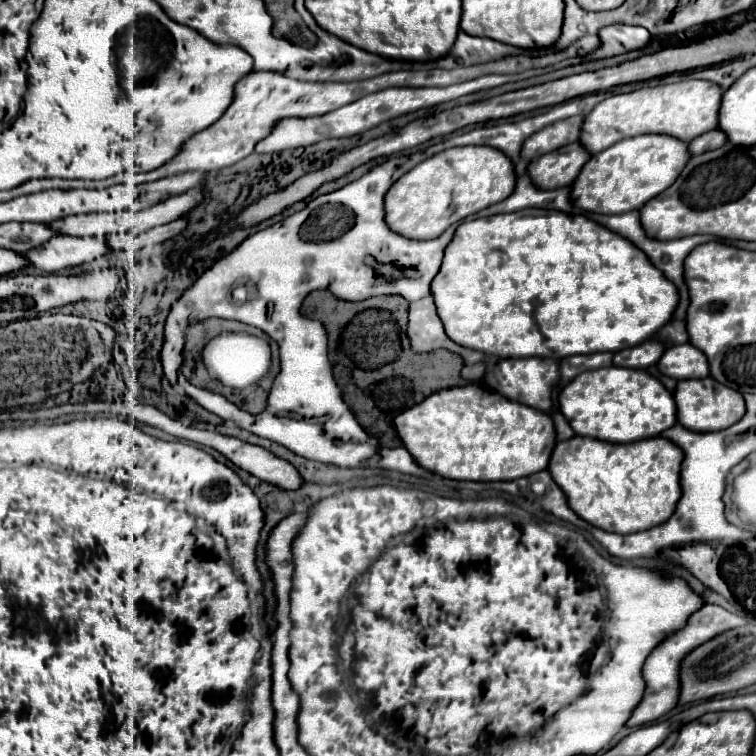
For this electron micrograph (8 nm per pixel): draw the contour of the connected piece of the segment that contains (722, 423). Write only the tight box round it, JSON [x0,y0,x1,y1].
[675,378,745,432]

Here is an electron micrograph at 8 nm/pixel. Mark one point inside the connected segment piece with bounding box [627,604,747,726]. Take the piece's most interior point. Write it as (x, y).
(660, 671)

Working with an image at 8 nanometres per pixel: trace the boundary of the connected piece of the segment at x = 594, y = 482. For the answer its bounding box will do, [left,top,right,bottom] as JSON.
[549,436,683,534]

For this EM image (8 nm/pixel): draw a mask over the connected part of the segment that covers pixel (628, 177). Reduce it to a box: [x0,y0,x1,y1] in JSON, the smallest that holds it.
[571,134,691,214]

